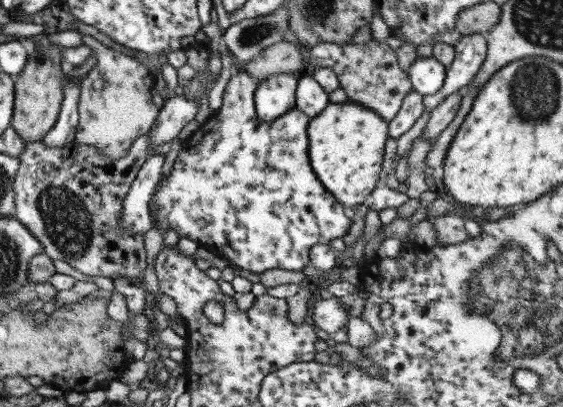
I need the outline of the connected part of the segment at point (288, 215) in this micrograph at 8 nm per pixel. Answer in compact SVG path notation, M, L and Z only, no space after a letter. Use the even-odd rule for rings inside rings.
M244 71L232 73L226 84L221 98L221 106L211 113L209 118L204 121L189 138L181 143L178 155L175 157L168 177L160 178L154 194L148 202L148 212L152 226L166 232L172 229L177 236L187 237L194 240L200 247L206 248L214 255L224 258L227 262L232 261L236 267L250 271L256 275L272 268L283 270L300 271L302 267L309 263L308 254L314 244L330 244L330 240L341 238L348 232L350 226L349 210L340 204L323 186L318 182L317 176L312 172L308 160L308 140L306 138L306 128L308 127L309 116L292 107L289 111L280 115L279 118L270 121L259 120L255 115L254 108L254 89L256 80Z

